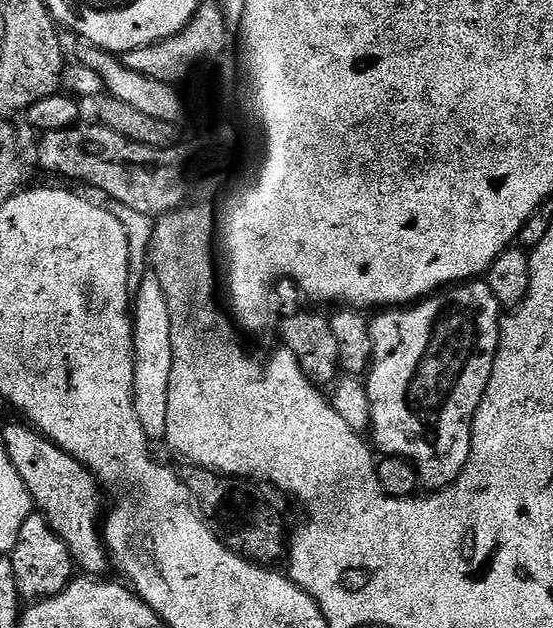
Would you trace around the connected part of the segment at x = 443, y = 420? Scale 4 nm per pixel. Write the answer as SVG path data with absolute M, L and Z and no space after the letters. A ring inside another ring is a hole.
M478 278L463 284L452 285L424 300L400 308L381 310L372 317L369 330L374 346L373 361L363 383L367 390L367 398L371 402L371 437L378 449L382 448L385 456L400 456L408 460L417 470L420 487L425 490L440 490L449 487L459 478L463 466L467 466L467 458L471 454L471 438L473 437L473 419L479 410L479 402L483 402L483 394L487 390L487 382L491 382L491 370L495 366L495 354L501 341L501 318L503 309L500 302L491 294L491 286L484 279Z

